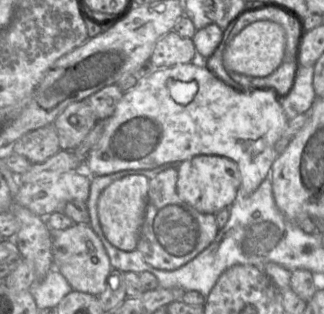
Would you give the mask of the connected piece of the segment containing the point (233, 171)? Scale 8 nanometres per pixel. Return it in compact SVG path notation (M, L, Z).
M197 155L178 167L177 193L181 200L203 214L229 208L239 194L241 175L237 164L223 156Z

